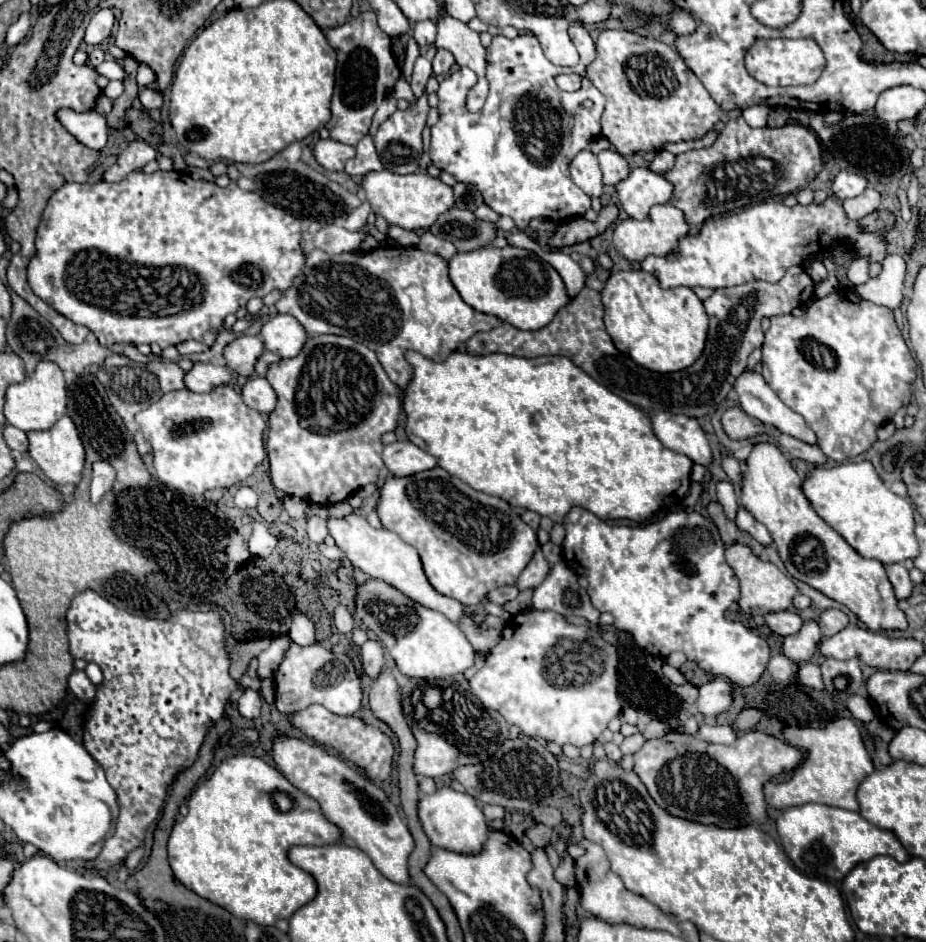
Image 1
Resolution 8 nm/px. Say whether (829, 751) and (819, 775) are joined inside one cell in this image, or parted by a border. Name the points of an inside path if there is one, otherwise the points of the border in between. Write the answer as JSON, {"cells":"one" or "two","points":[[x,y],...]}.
{"cells":"one","points":[[821,774]]}

